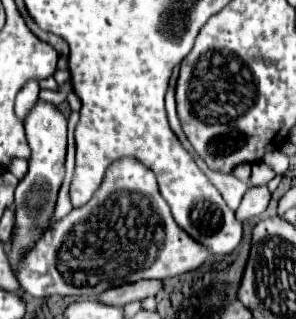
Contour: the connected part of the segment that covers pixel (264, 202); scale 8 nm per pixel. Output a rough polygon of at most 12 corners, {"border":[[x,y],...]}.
{"border":[[252,186],[236,210],[246,222],[262,214],[270,202],[266,186]]}

